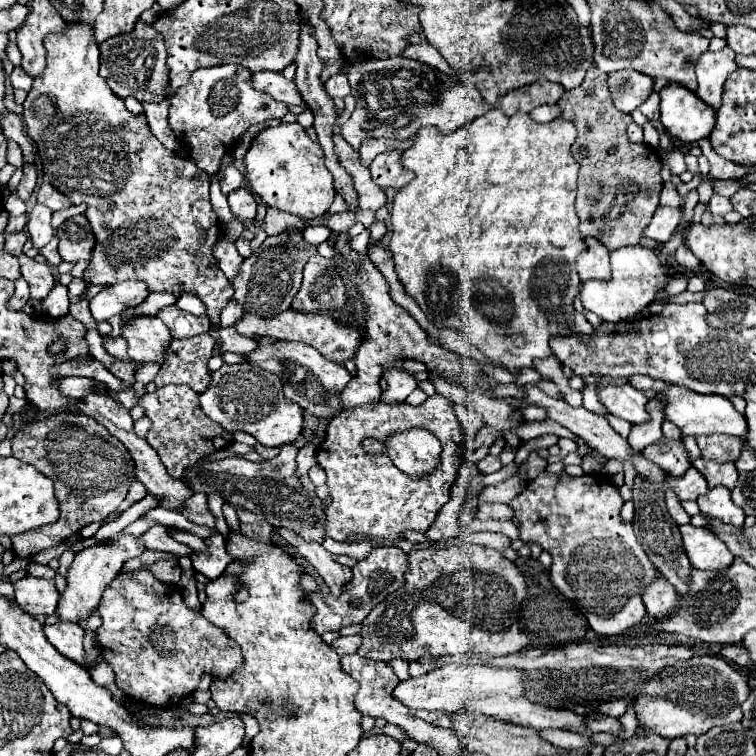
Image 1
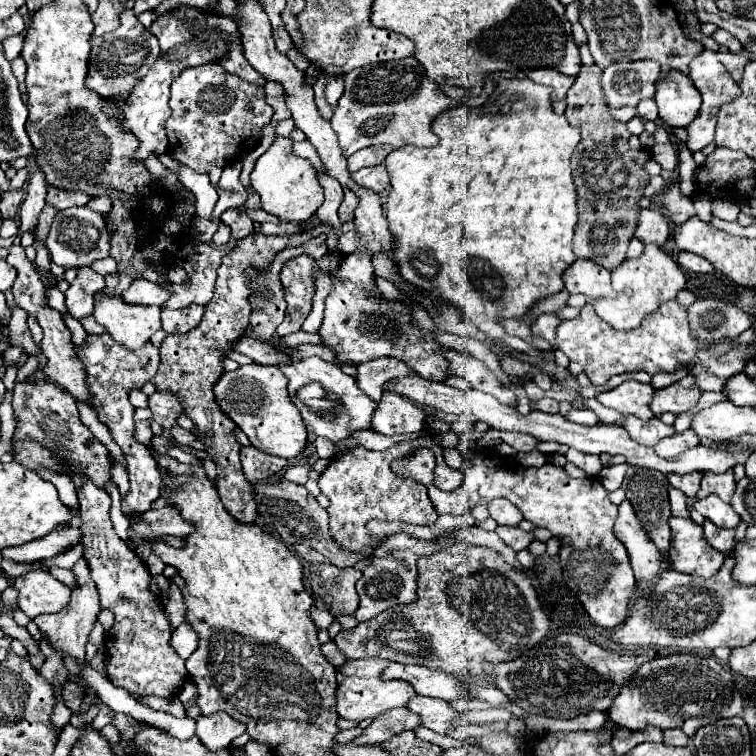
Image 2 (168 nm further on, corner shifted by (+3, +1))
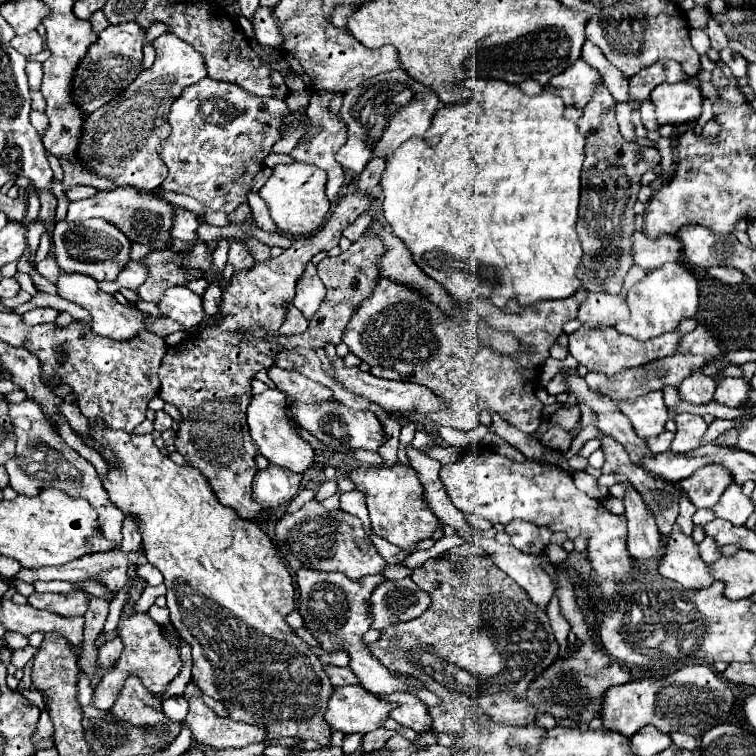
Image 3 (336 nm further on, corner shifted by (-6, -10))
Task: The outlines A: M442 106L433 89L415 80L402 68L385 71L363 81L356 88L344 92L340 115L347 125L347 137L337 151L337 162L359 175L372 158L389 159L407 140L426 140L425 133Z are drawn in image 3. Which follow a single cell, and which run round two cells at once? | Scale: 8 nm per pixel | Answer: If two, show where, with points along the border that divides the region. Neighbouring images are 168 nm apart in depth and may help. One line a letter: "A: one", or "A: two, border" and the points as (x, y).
A: one

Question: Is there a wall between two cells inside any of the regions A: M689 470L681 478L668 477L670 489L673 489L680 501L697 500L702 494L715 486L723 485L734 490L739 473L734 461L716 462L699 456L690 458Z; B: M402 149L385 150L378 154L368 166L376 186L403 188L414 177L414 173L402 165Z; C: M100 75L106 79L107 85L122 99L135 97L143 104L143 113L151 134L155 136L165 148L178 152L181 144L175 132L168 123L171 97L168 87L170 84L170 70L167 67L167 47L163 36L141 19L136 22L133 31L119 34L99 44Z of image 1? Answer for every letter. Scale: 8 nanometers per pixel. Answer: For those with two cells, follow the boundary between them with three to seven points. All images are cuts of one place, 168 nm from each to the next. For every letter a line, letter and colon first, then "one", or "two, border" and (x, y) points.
A: two, border (692, 467), (704, 478), (709, 489)
B: one
C: two, border (169, 94), (159, 102), (141, 102)

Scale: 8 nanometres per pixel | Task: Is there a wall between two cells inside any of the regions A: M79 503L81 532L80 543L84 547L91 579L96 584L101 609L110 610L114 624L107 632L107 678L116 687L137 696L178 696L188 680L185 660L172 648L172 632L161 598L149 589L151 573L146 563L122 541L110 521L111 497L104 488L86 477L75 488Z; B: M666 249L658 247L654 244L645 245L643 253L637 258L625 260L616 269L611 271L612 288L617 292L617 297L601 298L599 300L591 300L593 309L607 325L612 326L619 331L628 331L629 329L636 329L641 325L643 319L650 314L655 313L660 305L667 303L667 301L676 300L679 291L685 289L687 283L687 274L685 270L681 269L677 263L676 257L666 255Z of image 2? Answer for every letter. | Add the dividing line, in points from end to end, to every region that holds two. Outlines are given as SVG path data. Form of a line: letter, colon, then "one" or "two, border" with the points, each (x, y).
A: one
B: one

